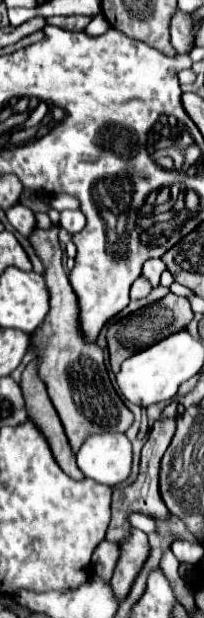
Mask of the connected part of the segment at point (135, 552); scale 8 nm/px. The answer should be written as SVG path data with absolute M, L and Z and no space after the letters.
M132 529L132 535L128 537L128 541L120 545L120 561L118 561L118 567L110 581L112 591L118 597L118 601L124 601L128 597L128 593L134 585L134 579L138 577L138 573L144 567L148 557L150 557L148 535Z

